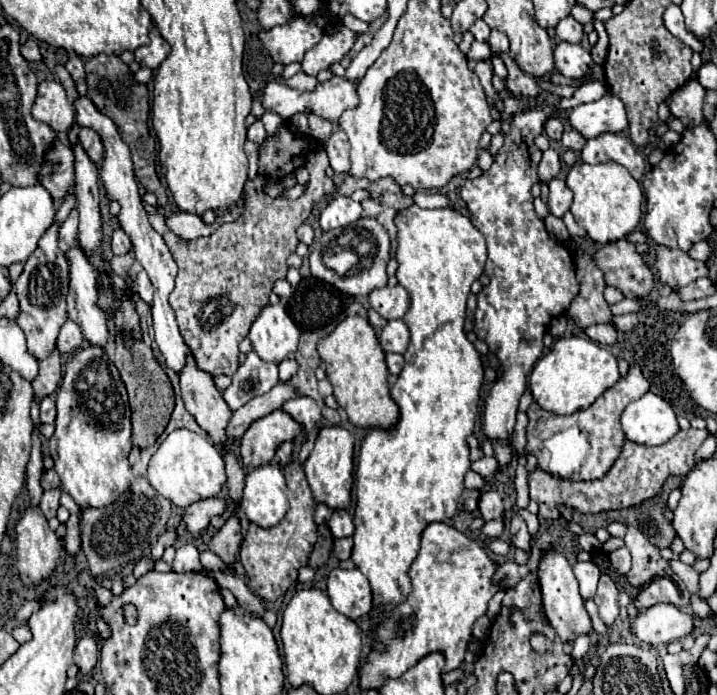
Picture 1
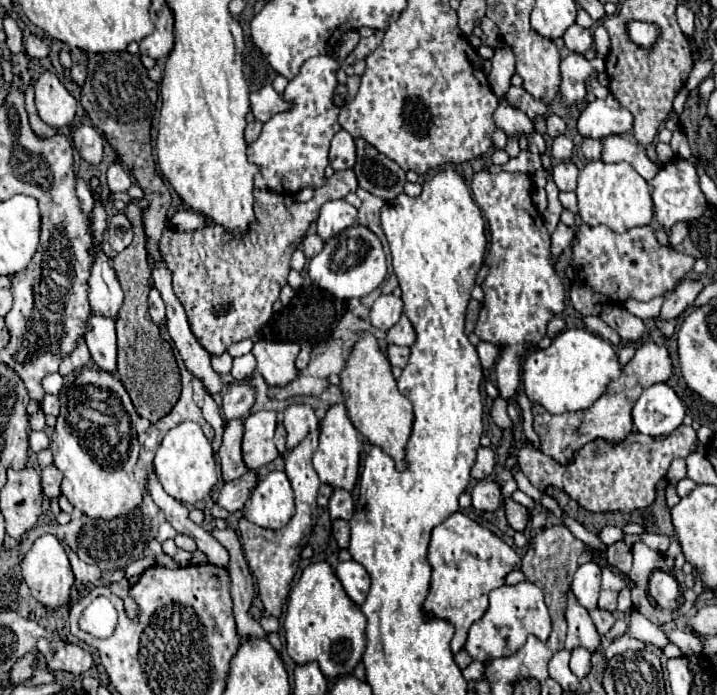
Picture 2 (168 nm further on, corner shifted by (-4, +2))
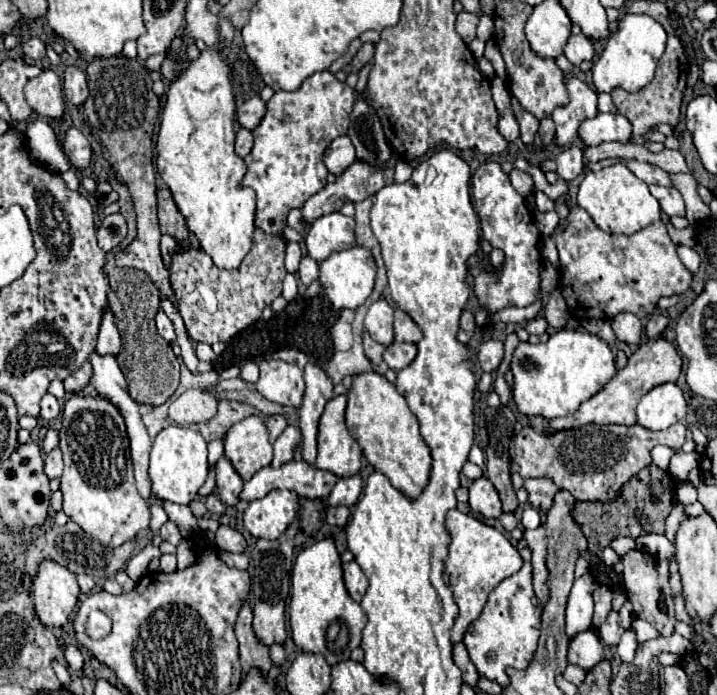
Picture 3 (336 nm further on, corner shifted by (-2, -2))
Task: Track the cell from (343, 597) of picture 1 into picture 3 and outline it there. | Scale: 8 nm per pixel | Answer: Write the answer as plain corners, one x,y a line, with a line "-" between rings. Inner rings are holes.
356,561
344,563
342,567
344,567
346,589
348,589
350,597
352,597
356,603
360,603
362,597
364,597
364,593
366,593
366,589
368,589
368,579
366,579
366,575
362,573
362,569
360,569
360,565
358,565

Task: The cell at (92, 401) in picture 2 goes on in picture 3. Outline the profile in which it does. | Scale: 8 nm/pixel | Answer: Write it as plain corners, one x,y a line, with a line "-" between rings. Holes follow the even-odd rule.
70,395
64,403
60,449
64,453
64,473
60,477
64,513
74,523
106,547
120,547
148,529
150,509
136,489
124,419
112,403
92,395

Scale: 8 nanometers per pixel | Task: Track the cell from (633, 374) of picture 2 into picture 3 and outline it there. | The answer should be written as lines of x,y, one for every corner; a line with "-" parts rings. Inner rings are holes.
660,337
656,341
646,341
636,349
636,353
632,353
632,357
628,359
628,365
624,369
620,369
596,395
592,395
592,399
584,401
574,415
552,419
550,429
558,431
558,429
568,429
568,427
580,427
586,423
634,425
636,423
636,405
642,399
642,395
646,395
656,385
676,381
680,371
682,371
682,357
678,355
678,351
674,349
674,345
670,341
666,341
664,337

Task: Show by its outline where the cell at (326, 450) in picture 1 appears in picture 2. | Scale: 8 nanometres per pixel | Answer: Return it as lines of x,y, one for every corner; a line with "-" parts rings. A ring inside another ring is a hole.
334,403
322,419
320,443
318,443
318,449
314,453
314,469
320,477
320,481
334,487
334,489
352,491
356,485
356,479
358,479
360,451
362,451
360,433
354,429
354,425
346,413
344,403

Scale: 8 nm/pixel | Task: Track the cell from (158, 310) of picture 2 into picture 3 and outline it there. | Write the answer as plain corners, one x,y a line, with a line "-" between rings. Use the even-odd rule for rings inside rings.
160,309
158,315
156,315
156,325
158,325
158,333
164,337
166,343
174,343
176,335
174,335
174,327
172,327
172,321
166,317
166,313

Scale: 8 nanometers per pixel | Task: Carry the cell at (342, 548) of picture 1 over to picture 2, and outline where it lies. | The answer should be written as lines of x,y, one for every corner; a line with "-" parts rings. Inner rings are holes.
342,519
334,521
332,523
332,533
334,533
334,539
336,539
338,547
346,549
348,543
350,543
350,525
348,525
348,521
342,521

